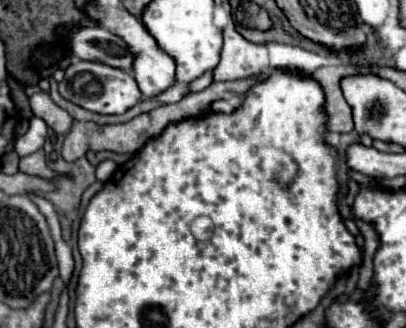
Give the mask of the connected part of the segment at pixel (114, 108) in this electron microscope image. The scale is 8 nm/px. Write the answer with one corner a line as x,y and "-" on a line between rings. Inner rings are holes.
99,62
71,64
65,70
65,78
59,82
59,94
65,100
97,114
125,114
129,108
143,100
143,94
133,74
125,74
125,70
113,70
111,66

